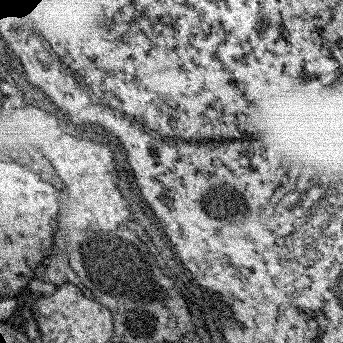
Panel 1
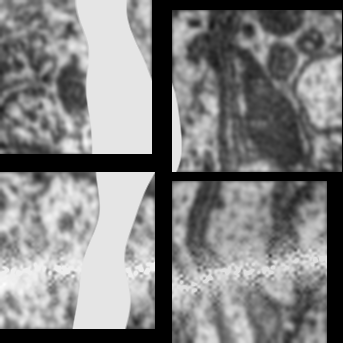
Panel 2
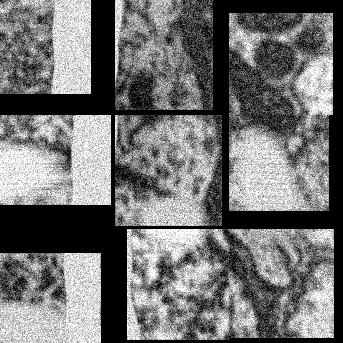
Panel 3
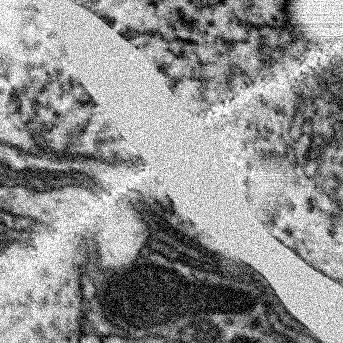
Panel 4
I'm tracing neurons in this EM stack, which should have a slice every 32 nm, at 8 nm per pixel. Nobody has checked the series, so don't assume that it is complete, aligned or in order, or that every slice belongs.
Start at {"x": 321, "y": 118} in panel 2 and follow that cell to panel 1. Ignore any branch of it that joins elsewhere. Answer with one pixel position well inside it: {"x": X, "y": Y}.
{"x": 74, "y": 329}

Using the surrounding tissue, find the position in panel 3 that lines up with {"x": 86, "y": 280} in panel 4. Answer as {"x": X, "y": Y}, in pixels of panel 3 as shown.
{"x": 290, "y": 150}

